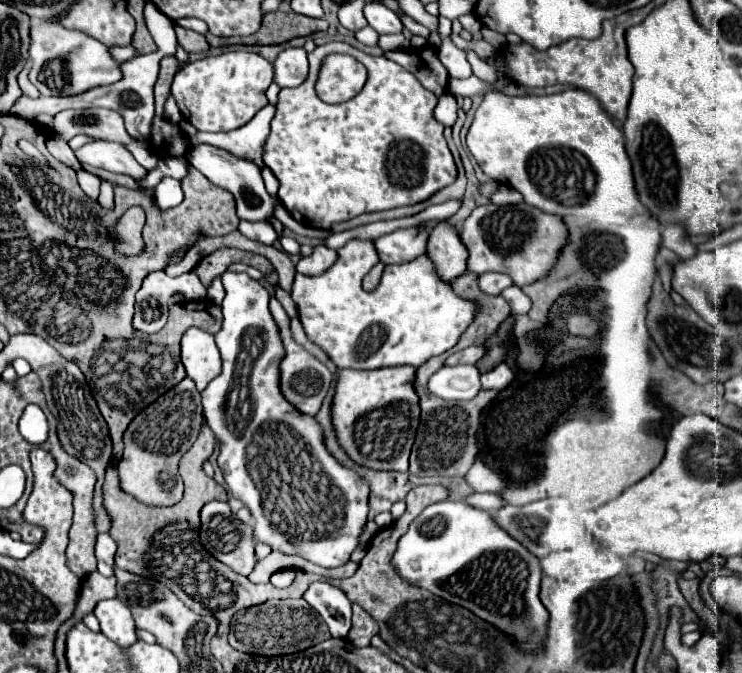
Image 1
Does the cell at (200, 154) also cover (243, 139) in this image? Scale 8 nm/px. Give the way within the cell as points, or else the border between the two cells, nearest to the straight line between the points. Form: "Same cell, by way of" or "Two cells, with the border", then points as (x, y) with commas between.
Two cells, with the border (192, 146), (196, 144), (209, 144), (213, 147), (218, 147), (223, 151), (230, 152), (231, 155), (239, 159), (255, 162), (262, 170)

